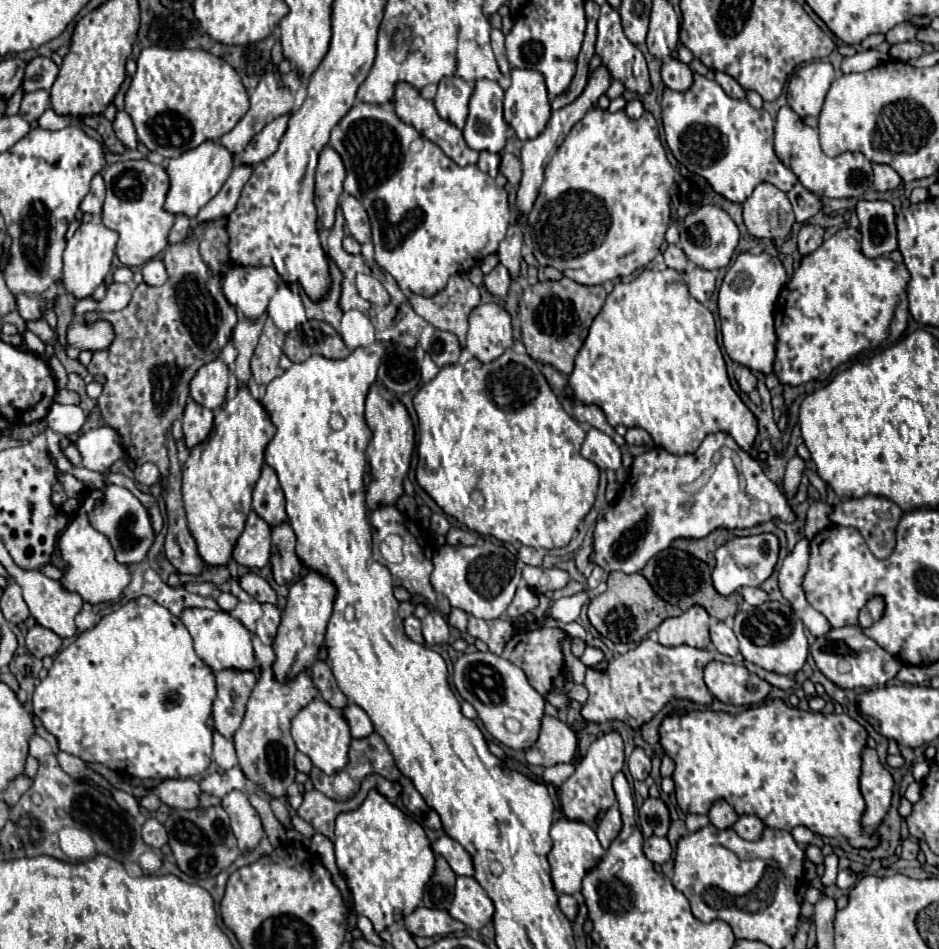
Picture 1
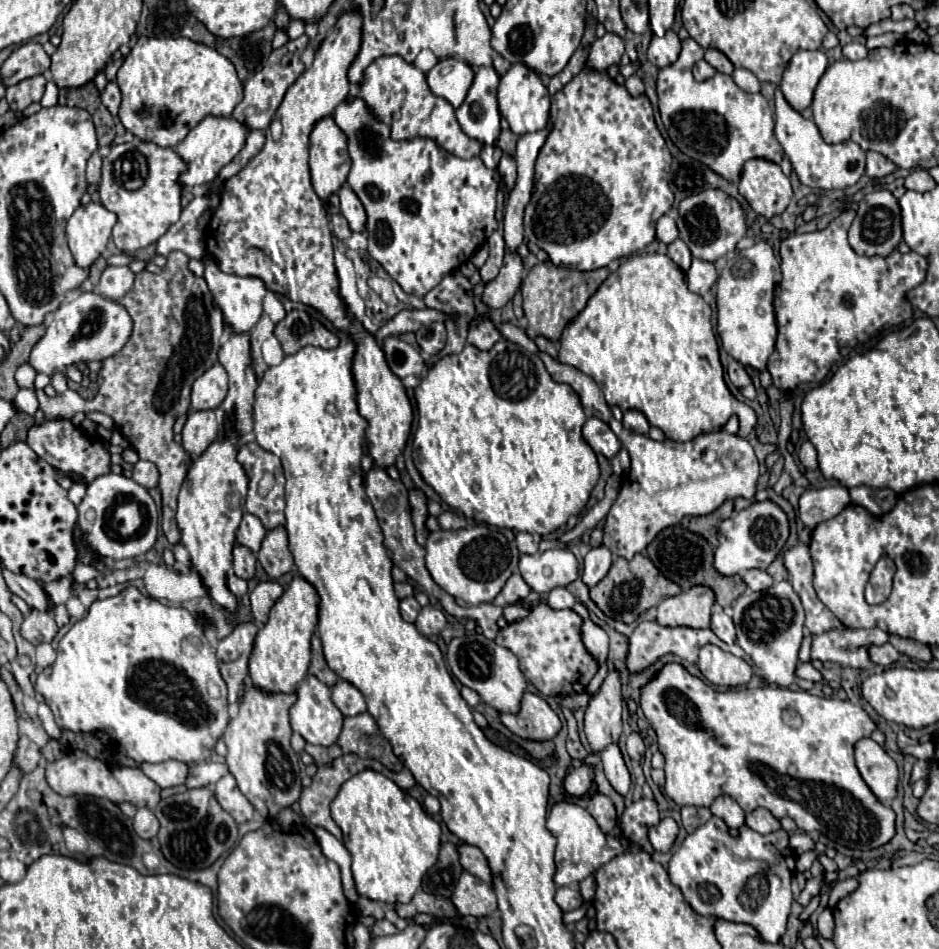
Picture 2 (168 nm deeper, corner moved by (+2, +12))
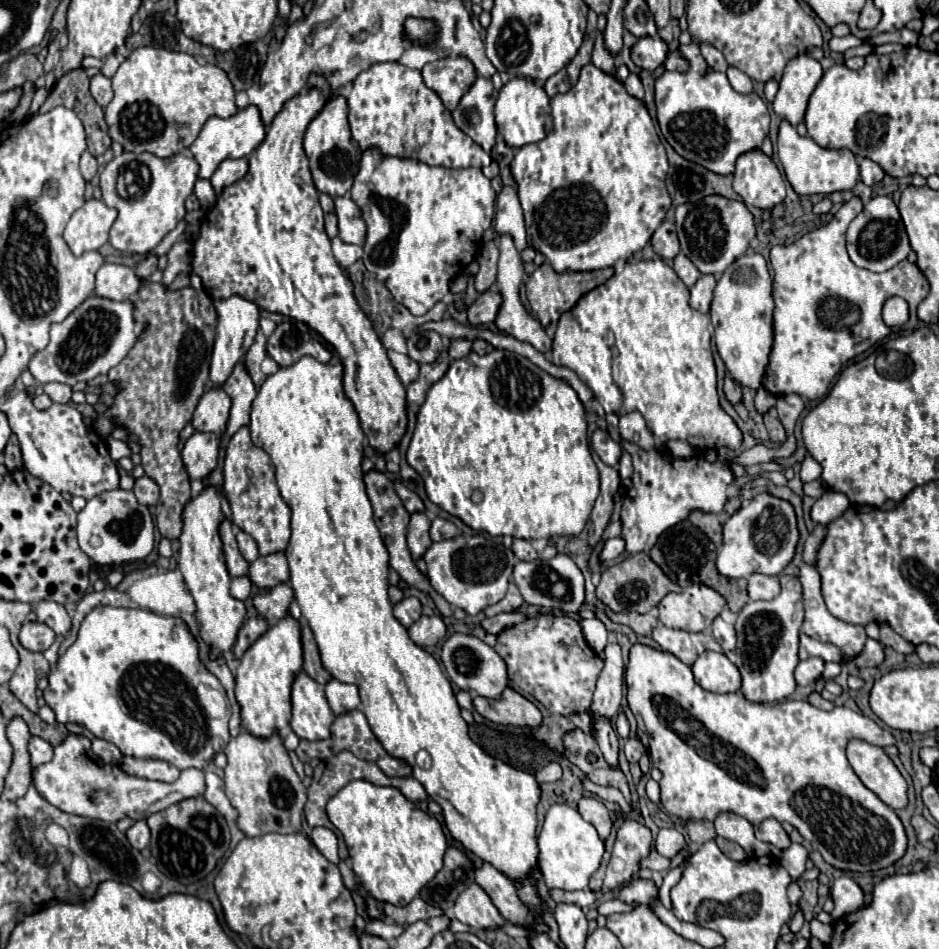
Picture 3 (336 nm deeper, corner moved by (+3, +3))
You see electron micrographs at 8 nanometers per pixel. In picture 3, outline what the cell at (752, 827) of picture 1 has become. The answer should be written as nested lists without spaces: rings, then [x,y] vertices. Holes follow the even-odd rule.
[[[766,819],[766,821],[762,821],[758,827],[756,827],[756,837],[760,839],[760,841],[764,841],[764,843],[770,843],[770,845],[774,845],[774,847],[778,847],[778,849],[788,849],[790,847],[790,837],[788,837],[788,833],[784,831],[784,827],[776,821],[776,819]]]

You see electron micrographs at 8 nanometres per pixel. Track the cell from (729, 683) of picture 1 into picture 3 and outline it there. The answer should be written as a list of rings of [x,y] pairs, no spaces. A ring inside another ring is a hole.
[[[704,651],[692,665],[696,683],[712,693],[736,693],[740,689],[740,673],[724,653]]]

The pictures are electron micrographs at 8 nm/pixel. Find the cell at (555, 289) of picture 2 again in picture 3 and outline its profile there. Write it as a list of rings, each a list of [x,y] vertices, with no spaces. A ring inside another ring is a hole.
[[[542,263],[532,275],[530,281],[526,283],[526,295],[530,301],[532,311],[536,313],[536,317],[542,321],[542,325],[546,327],[552,321],[558,321],[560,315],[568,309],[572,309],[578,299],[588,293],[590,289],[598,287],[600,283],[604,283],[606,279],[610,279],[614,273],[614,267],[606,267],[606,269],[596,269],[596,271],[566,271],[566,273],[556,273],[548,263]]]

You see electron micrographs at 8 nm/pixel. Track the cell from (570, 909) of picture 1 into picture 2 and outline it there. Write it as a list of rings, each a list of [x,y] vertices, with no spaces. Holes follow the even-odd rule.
[[[561,886],[561,888],[557,890],[557,894],[555,894],[555,902],[559,904],[559,908],[561,908],[563,912],[575,910],[575,908],[579,908],[579,906],[583,904],[581,894],[579,894],[579,890],[577,890],[575,886]]]

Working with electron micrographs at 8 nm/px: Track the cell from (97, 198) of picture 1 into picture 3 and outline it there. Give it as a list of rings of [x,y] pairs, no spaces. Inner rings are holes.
[[[84,151],[82,157],[80,157],[80,173],[82,173],[82,177],[84,177],[86,181],[90,181],[90,179],[96,175],[96,171],[98,171],[96,159],[94,159],[88,151]]]

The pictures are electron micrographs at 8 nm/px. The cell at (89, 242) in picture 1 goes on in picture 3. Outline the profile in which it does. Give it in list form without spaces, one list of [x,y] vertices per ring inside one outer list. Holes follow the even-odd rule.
[[[88,199],[68,221],[64,239],[74,255],[100,249],[108,241],[108,231],[116,221],[116,211],[102,199]]]

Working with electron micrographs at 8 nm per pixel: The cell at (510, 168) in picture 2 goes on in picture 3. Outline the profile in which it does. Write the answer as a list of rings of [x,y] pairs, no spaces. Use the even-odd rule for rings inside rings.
[[[502,187],[498,195],[494,229],[498,235],[510,235],[519,252],[528,246],[524,215],[522,215],[522,207],[514,187]]]

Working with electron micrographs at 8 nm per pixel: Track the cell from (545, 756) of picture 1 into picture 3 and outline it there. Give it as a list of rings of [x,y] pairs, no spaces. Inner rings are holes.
[[[506,687],[500,699],[488,697],[474,697],[474,709],[488,721],[502,723],[502,725],[520,725],[520,727],[538,727],[542,723],[540,709],[516,693],[514,689]]]

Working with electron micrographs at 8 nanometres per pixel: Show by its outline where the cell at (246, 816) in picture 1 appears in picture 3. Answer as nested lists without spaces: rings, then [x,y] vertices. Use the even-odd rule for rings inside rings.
[[[206,773],[206,791],[204,797],[210,805],[214,805],[226,821],[236,821],[236,811],[228,803],[228,797],[224,793],[224,781],[216,773]]]

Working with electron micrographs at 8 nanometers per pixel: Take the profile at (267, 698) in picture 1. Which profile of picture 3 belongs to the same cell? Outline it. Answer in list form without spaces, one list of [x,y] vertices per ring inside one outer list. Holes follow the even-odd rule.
[[[242,731],[238,737],[230,739],[224,753],[228,757],[228,765],[224,769],[226,797],[238,811],[236,823],[240,831],[246,837],[266,833],[300,833],[306,787],[296,775],[278,733],[268,739],[258,739]]]

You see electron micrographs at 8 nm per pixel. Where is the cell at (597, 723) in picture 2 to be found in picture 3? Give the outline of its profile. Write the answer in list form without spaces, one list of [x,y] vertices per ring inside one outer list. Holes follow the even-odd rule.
[[[608,643],[604,649],[604,667],[596,683],[590,711],[596,715],[604,715],[608,719],[616,715],[622,701],[622,689],[624,689],[622,651],[620,645]]]

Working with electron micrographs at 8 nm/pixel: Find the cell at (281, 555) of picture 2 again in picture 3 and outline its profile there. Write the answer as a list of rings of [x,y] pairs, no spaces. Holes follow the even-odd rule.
[[[276,553],[268,557],[258,557],[254,563],[250,563],[248,577],[260,589],[272,589],[276,587],[276,583],[286,583],[290,579],[286,555]]]

